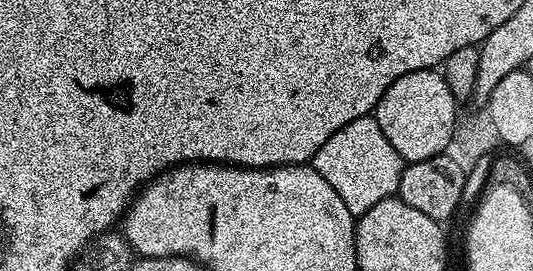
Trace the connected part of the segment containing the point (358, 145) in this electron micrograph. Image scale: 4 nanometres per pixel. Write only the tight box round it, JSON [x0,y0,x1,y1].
[311,116,405,215]

